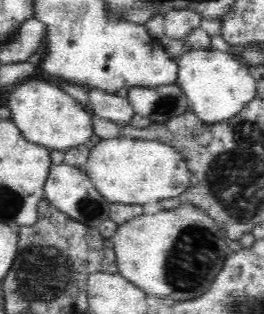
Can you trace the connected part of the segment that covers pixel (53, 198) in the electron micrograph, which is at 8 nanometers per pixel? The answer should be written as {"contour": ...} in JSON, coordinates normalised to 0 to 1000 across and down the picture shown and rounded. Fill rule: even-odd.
{"contour":[[[242,519],[189,529],[170,592],[170,631],[235,678],[265,688],[280,704],[330,717],[333,726],[375,726],[394,704],[417,697],[417,650],[356,596],[314,535],[250,525]]]}

